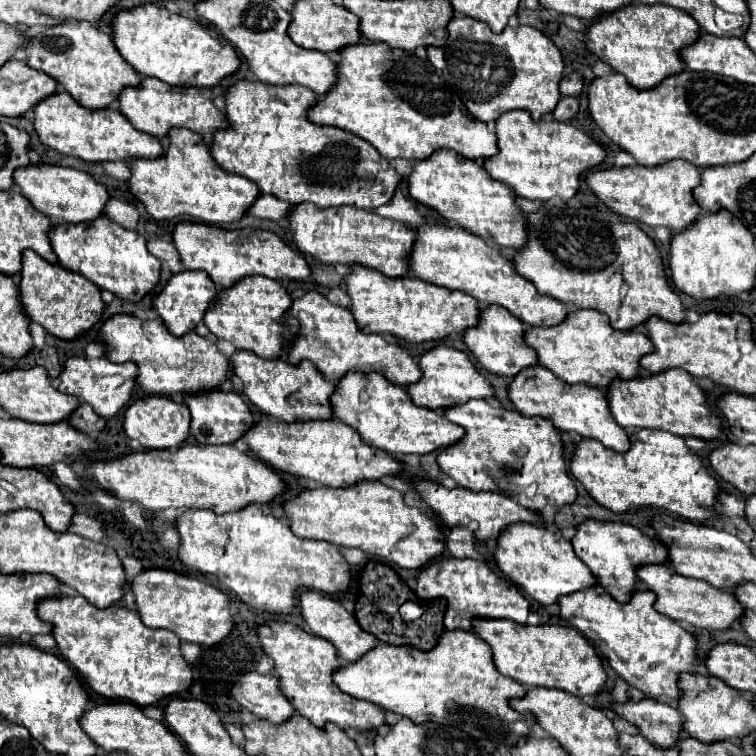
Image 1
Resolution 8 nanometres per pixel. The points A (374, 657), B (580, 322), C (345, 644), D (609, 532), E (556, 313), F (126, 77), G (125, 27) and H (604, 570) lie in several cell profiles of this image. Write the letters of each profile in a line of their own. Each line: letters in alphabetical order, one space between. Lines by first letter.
A
B
C
D H
E
F
G

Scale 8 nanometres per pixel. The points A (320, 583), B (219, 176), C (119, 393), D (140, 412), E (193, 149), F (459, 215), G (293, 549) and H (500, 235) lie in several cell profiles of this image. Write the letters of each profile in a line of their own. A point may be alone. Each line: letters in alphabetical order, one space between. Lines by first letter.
A G
B E
C
D
F H

